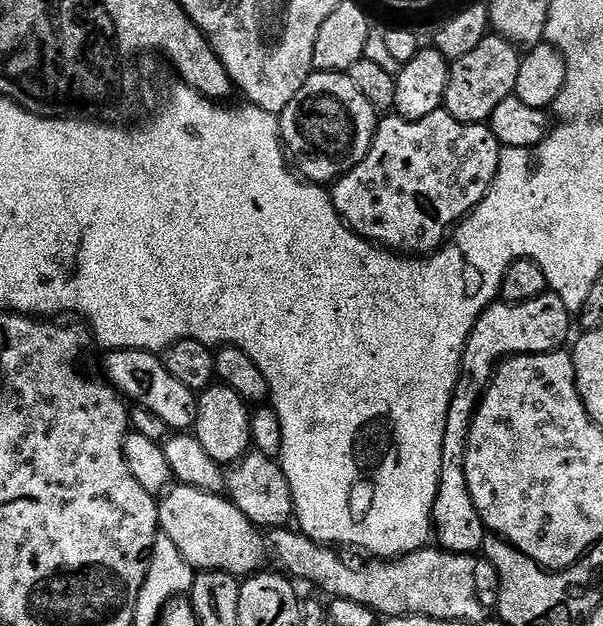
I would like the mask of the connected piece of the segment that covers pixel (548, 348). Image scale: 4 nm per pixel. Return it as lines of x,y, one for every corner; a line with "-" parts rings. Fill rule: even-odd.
553,292
541,294
536,300
527,302
504,302
495,300
476,320
472,332
466,341
462,353
462,363
458,369
458,383
454,386
454,395
446,413
446,427
444,428
444,444
442,445
442,471
438,481
438,495
434,501
434,516
432,530
436,535
437,545
449,554
477,555
486,545
488,531
482,522
480,512
476,512
476,504
472,500
472,492
468,492
466,479
466,453
470,429
474,423
474,414
478,411
478,403
490,386
494,378
494,371
508,358
515,358
518,354
553,354
555,350
563,349
567,344
566,337
570,334
570,318
572,311
560,300
560,296

